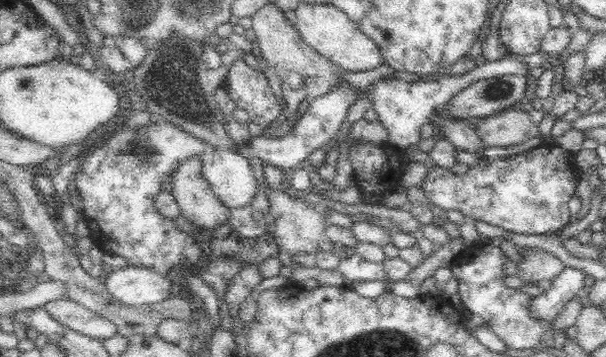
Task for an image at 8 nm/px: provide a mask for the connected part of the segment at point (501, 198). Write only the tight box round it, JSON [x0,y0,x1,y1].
[420,143,580,235]

